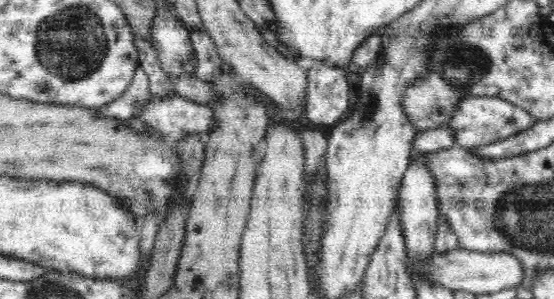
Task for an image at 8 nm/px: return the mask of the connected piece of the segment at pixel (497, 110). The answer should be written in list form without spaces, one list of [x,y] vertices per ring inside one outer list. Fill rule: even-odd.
[[[474,96],[467,97],[458,103],[456,110],[454,110],[454,116],[450,118],[450,122],[445,126],[454,131],[456,144],[469,149],[471,146],[484,146],[514,136],[518,132],[524,132],[524,130],[532,128],[537,121],[525,110],[504,101],[502,98]]]

